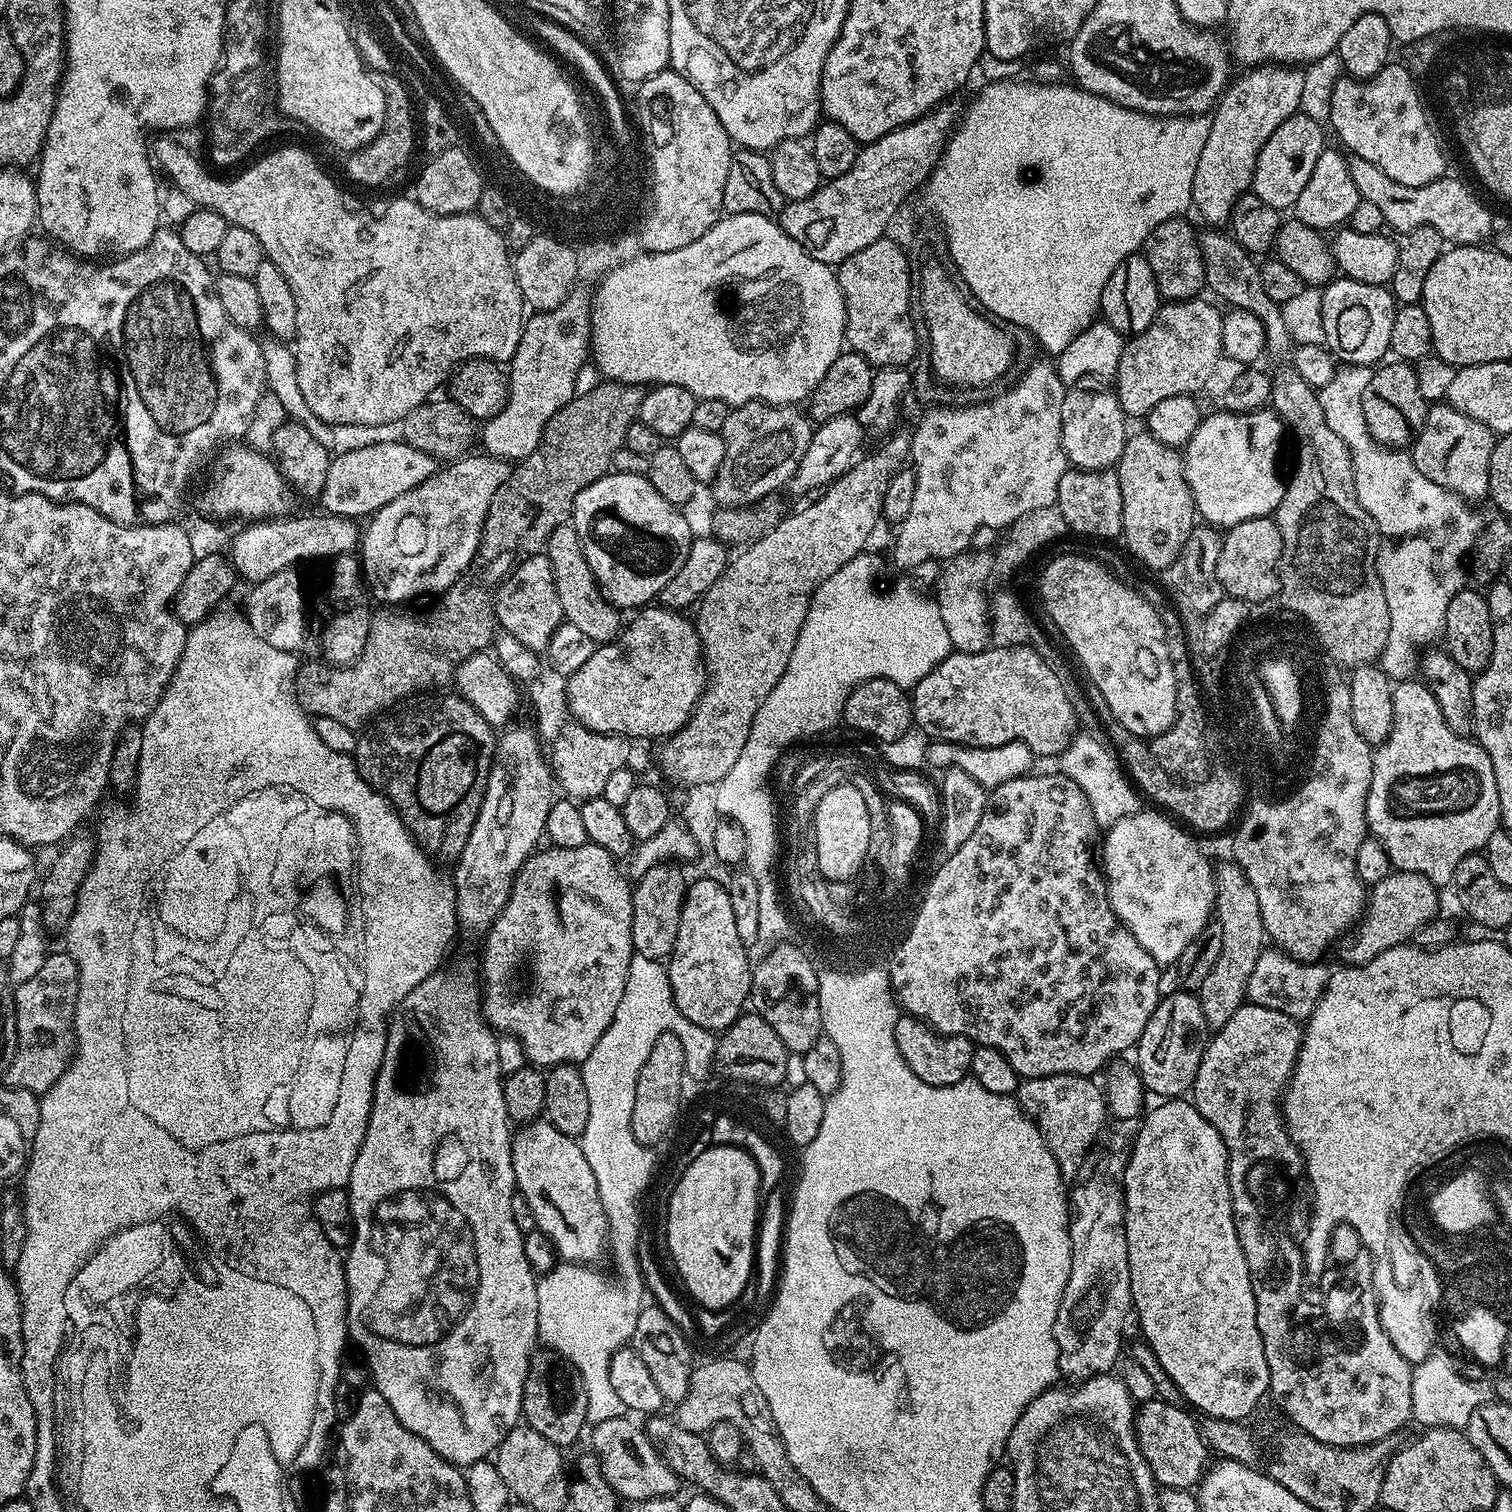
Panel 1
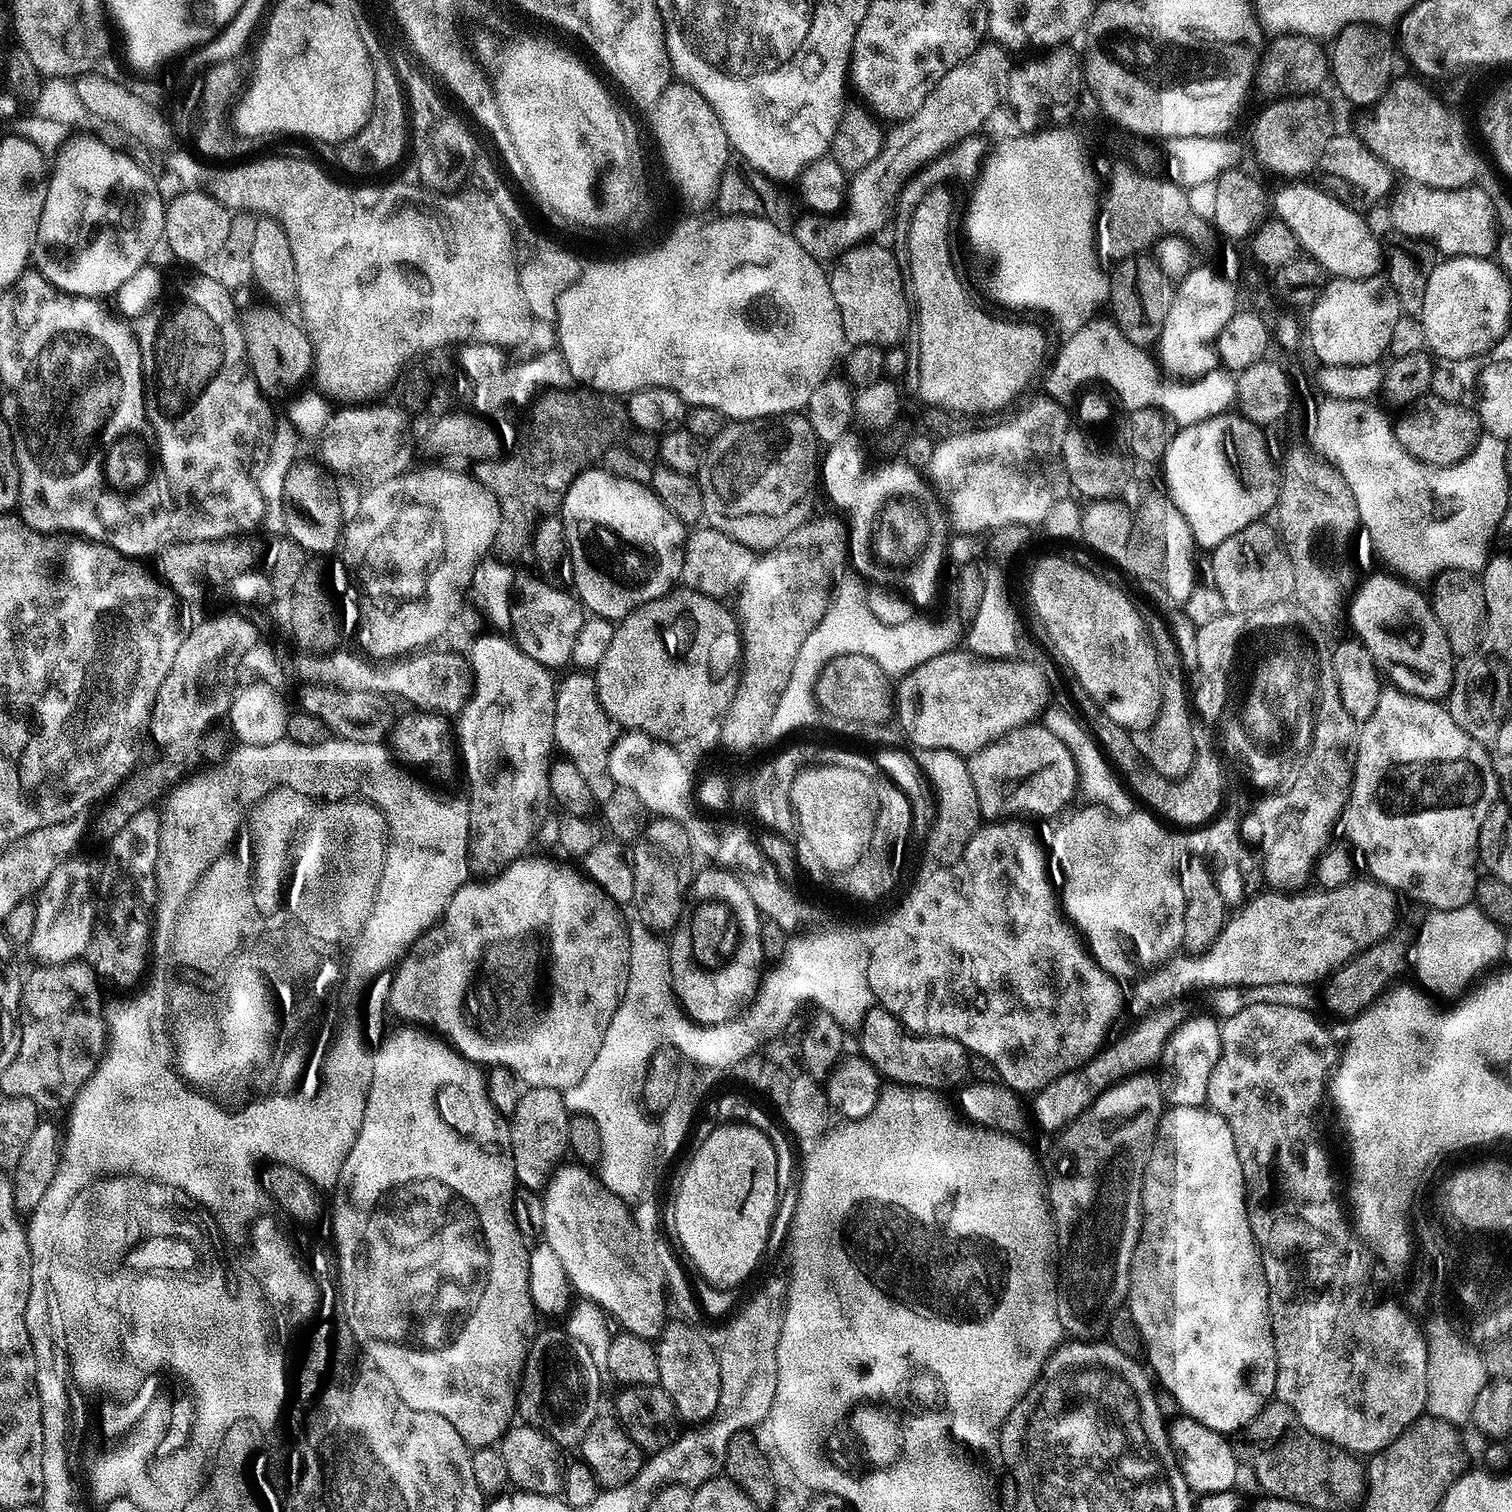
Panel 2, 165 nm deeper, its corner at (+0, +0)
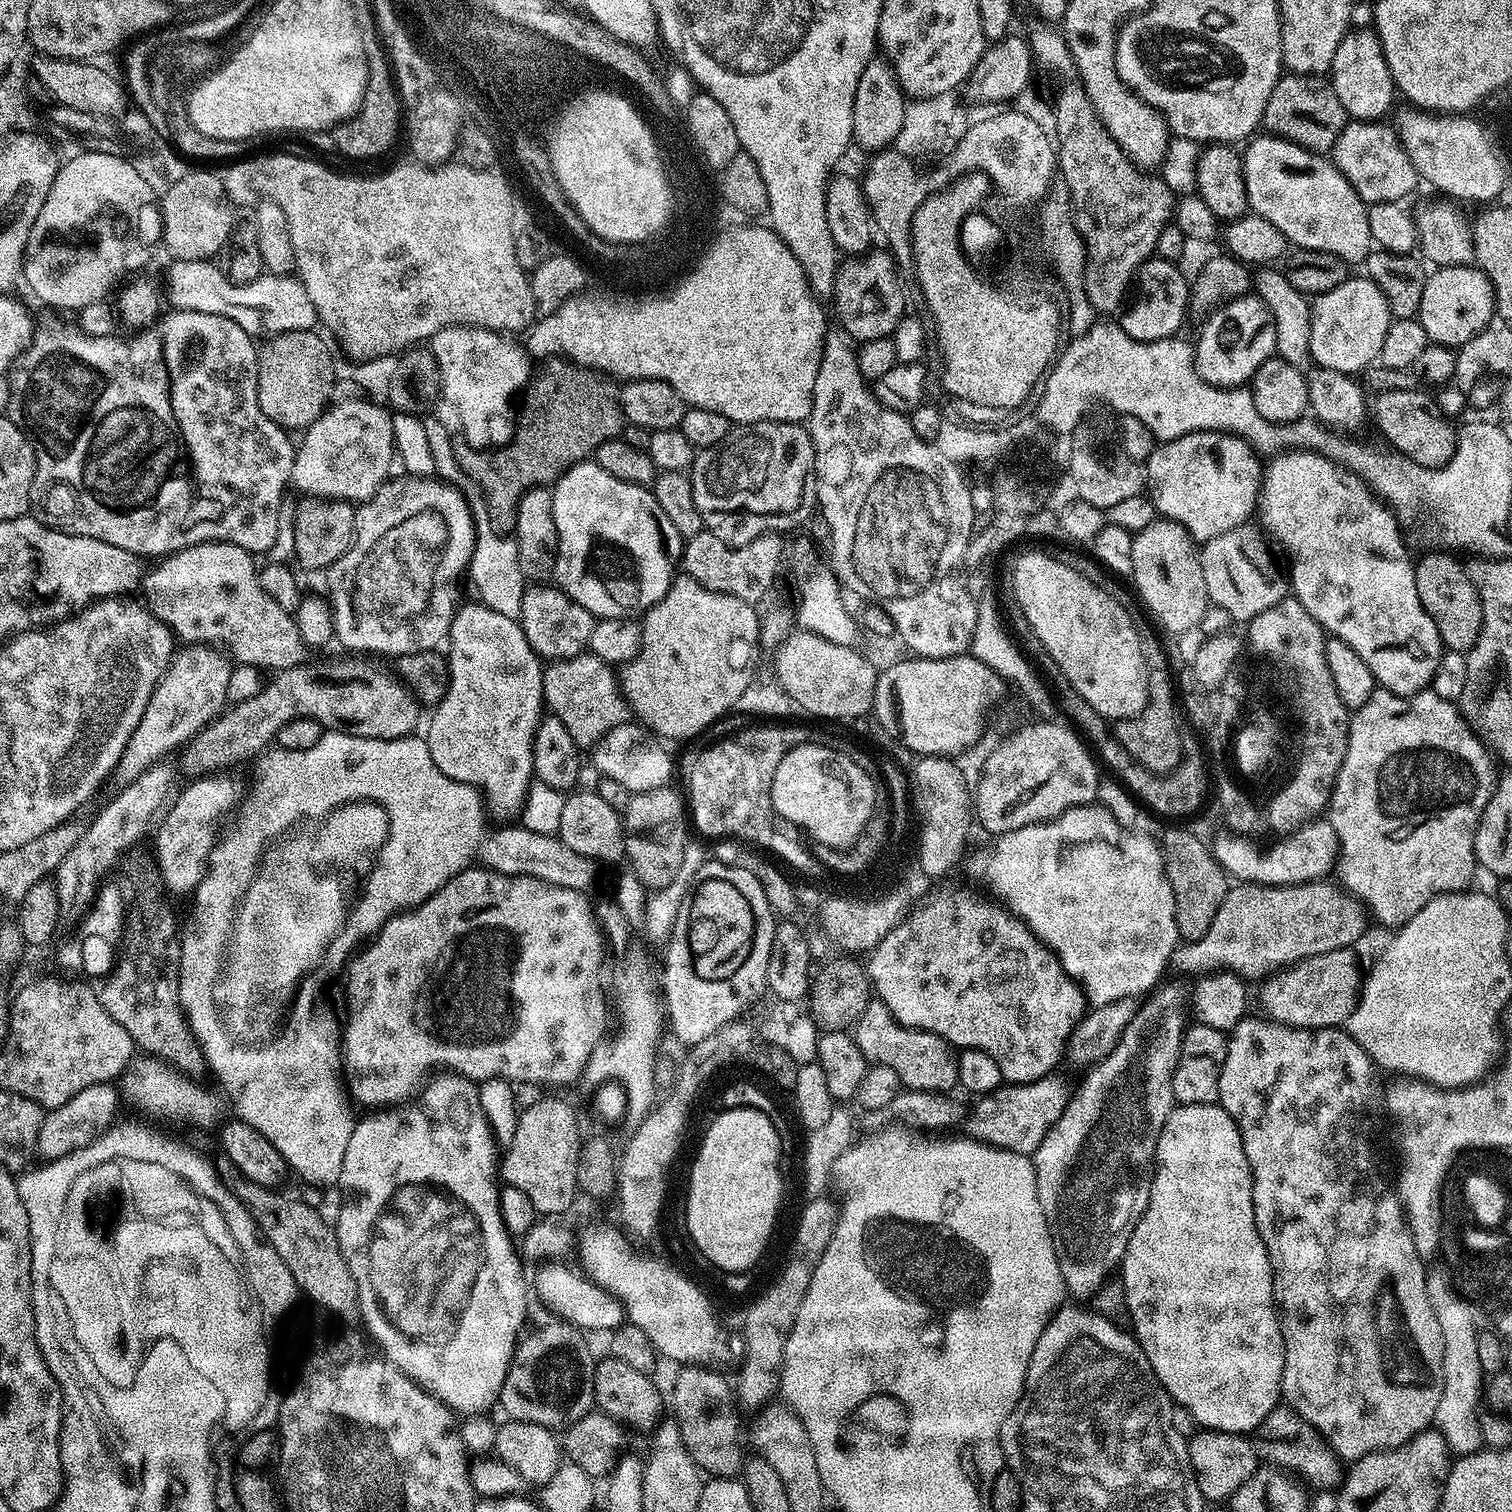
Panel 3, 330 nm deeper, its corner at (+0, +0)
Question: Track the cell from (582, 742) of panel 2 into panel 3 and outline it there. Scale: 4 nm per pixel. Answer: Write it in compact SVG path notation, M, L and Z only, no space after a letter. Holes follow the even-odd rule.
M591 654L571 656L551 661L544 668L544 703L547 711L556 716L570 730L577 748L588 750L608 731L630 720L629 700L622 691L621 681L613 665ZM629 714L629 716L628 716Z

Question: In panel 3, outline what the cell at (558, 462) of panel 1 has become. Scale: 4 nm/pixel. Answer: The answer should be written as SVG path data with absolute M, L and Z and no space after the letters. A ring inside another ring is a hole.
M548 358L540 369L535 369L522 392L522 399L528 409L518 416L518 427L508 444L491 451L474 449L460 438L453 439L454 458L462 471L466 471L481 484L489 506L490 522L497 531L508 534L516 527L516 506L522 494L530 488L548 486L566 469L587 461L598 446L607 440L615 440L624 431L625 418L620 406L620 392L613 381L599 371L574 364L567 358Z

